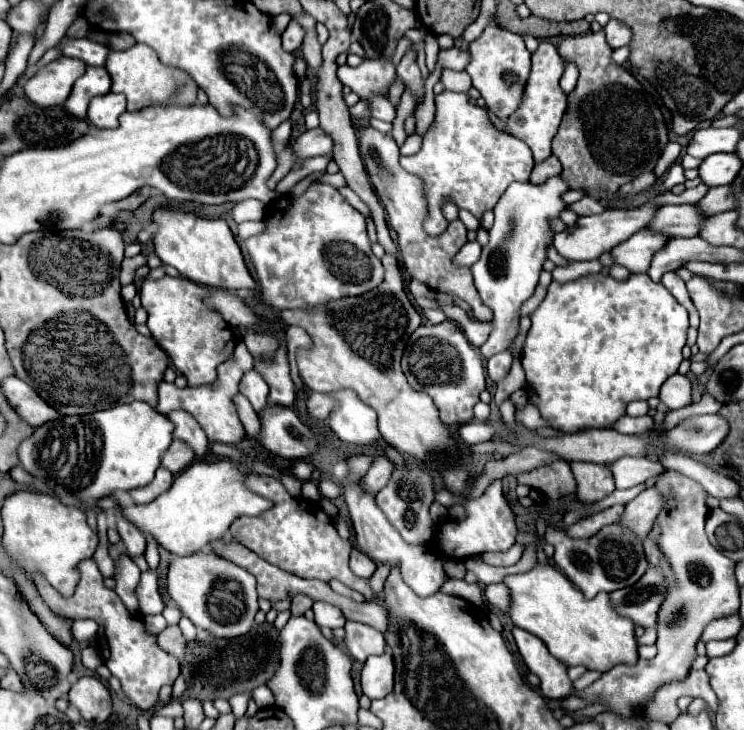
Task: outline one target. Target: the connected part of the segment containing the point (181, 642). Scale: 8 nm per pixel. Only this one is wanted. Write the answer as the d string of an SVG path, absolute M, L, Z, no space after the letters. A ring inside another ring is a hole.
M168 626L162 634L156 636L156 640L158 640L158 646L162 646L164 652L176 656L180 665L182 665L186 656L188 642L186 642L186 638L182 636L182 632L180 632L178 626Z

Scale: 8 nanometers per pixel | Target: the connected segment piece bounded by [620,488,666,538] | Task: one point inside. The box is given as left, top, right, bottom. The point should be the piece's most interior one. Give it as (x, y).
(640, 514)

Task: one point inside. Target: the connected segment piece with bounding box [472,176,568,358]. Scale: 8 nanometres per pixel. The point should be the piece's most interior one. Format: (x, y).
(506, 275)

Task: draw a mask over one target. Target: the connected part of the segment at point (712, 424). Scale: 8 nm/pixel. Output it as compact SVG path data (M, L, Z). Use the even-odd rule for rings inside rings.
M690 416L664 434L666 448L678 448L686 454L708 454L728 436L728 422L718 416Z

